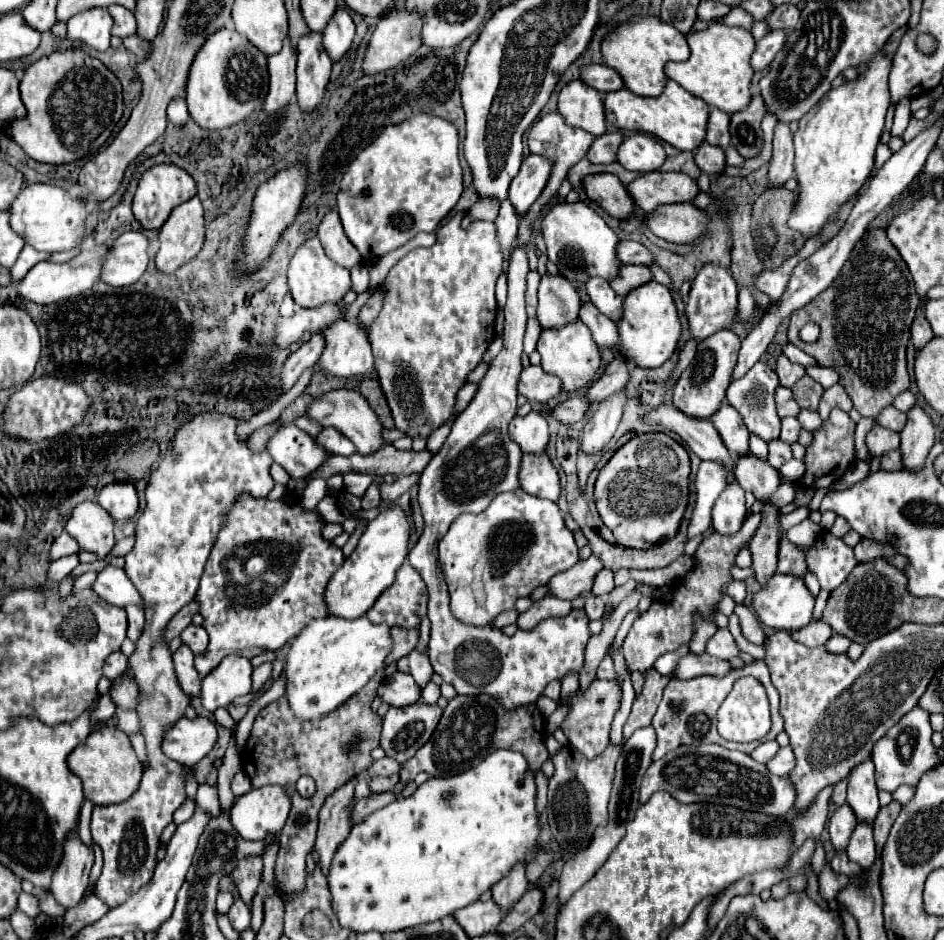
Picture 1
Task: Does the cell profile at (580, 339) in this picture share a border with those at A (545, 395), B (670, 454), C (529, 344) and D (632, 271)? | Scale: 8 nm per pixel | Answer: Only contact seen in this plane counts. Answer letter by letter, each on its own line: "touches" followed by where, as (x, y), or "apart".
A: touches (554, 375)
B: apart
C: touches (538, 339)
D: apart

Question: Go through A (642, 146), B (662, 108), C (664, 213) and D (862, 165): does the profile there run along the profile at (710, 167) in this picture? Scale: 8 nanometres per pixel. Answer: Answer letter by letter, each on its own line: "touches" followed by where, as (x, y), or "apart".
A: apart
B: touches (698, 145)
C: apart
D: apart

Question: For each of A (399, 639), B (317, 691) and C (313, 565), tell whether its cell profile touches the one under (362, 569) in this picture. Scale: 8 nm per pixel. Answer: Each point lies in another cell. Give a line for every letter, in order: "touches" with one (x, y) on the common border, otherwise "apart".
A: apart
B: touches (346, 618)
C: touches (325, 586)

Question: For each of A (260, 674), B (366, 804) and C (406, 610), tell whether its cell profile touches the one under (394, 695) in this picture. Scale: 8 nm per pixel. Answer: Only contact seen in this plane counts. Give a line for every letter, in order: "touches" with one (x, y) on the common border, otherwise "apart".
A: apart
B: apart
C: apart

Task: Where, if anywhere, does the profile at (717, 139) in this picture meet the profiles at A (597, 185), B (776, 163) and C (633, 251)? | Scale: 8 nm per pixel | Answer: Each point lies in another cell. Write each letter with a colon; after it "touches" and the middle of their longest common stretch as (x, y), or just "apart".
A: apart
B: apart
C: apart

